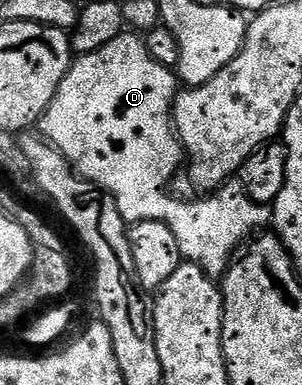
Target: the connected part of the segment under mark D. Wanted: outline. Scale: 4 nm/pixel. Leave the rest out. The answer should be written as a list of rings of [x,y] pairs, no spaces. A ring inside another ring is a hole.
[[[133,32],[120,34],[111,40],[111,44],[103,44],[99,52],[78,57],[70,65],[47,112],[41,117],[40,133],[46,142],[66,158],[81,178],[101,187],[116,200],[125,223],[143,220],[165,222],[167,228],[175,232],[175,240],[179,240],[182,259],[203,268],[210,278],[220,279],[242,249],[243,243],[272,223],[273,211],[269,206],[260,206],[251,200],[237,180],[226,182],[220,190],[214,190],[208,196],[198,197],[201,198],[198,202],[180,202],[169,195],[169,181],[176,176],[177,169],[183,166],[183,151],[172,119],[179,85],[174,71],[153,58],[146,43],[136,37],[138,35]],[[69,80],[73,81],[77,90],[69,90]]]

